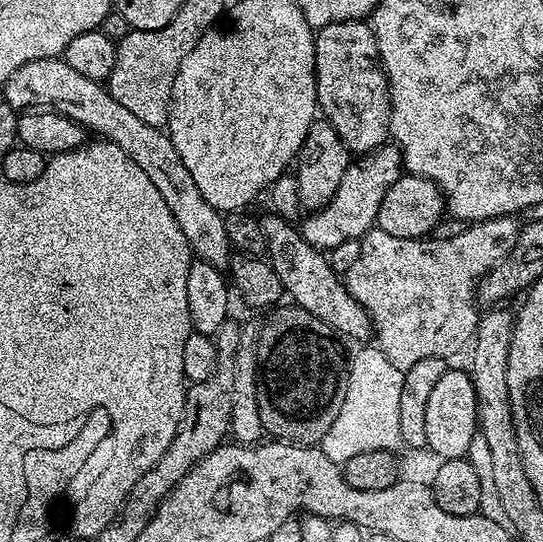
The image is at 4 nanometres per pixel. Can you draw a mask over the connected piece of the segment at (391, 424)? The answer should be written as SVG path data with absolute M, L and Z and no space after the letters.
M359 346L356 347L359 349L355 353L353 351L350 353L347 362L345 402L341 406L341 414L337 414L333 426L329 426L329 430L323 435L321 441L323 453L340 466L346 464L349 458L353 458L357 454L365 454L373 450L390 452L398 449L401 444L401 421L397 414L401 407L403 372L397 370L397 366L393 366L393 362L389 362L389 358L385 358L385 354L378 347L367 347L371 346Z

